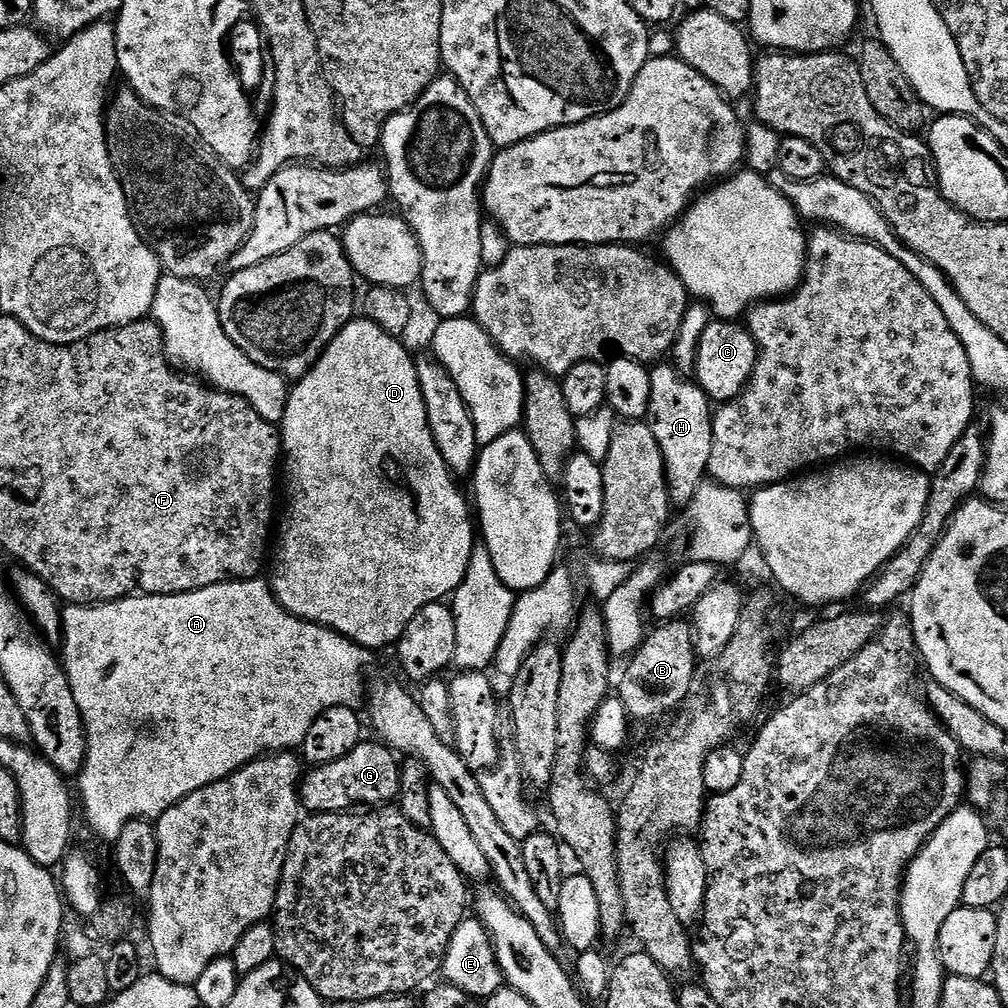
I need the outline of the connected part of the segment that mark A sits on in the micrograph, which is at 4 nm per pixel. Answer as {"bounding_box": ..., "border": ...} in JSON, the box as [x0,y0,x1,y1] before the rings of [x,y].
{"bounding_box":[62,578,373,842],"border":[[[257,578],[255,580],[233,580],[226,584],[206,586],[202,590],[183,592],[182,594],[174,594],[173,596],[145,596],[143,594],[137,594],[128,596],[124,600],[115,600],[109,604],[68,606],[65,607],[62,612],[62,641],[63,640],[64,656],[62,655],[62,663],[64,665],[64,673],[68,675],[70,690],[74,690],[74,702],[78,702],[78,710],[82,716],[84,734],[86,736],[86,756],[83,766],[80,767],[78,777],[78,783],[80,783],[80,800],[84,803],[84,816],[88,819],[89,826],[92,827],[102,839],[108,840],[108,842],[114,842],[118,838],[118,834],[122,834],[122,826],[126,826],[126,822],[130,822],[131,820],[155,821],[156,817],[162,815],[166,810],[170,810],[170,806],[174,806],[182,798],[186,798],[190,794],[194,794],[198,790],[202,790],[206,786],[210,786],[214,782],[218,782],[222,778],[234,774],[242,766],[246,766],[252,760],[258,760],[261,756],[275,754],[277,752],[299,749],[301,745],[303,745],[306,734],[310,731],[310,726],[314,726],[314,718],[318,718],[318,714],[322,714],[328,708],[344,704],[348,708],[359,709],[366,696],[364,671],[367,670],[368,663],[371,662],[373,656],[373,653],[369,651],[369,649],[364,648],[361,644],[355,644],[353,640],[348,640],[332,628],[323,628],[321,624],[312,624],[308,620],[303,620],[294,614],[290,614],[276,601],[276,595],[272,593],[269,581],[264,578]]]}

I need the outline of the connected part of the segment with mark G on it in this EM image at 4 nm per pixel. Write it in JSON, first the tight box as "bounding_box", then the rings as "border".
{"bounding_box":[299,742,401,814],"border":[[[361,742],[354,750],[350,750],[350,754],[346,754],[334,762],[326,762],[325,764],[309,767],[303,773],[299,786],[300,803],[303,811],[308,814],[346,812],[355,809],[357,806],[384,806],[389,802],[395,801],[400,794],[401,761],[398,759],[397,753],[393,752],[387,744],[383,742],[375,743]]]}

